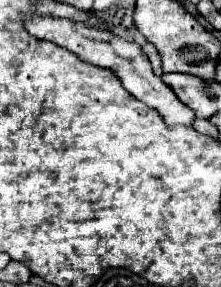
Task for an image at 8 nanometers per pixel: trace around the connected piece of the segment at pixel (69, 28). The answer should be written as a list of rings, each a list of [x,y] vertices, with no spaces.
[[[29,17],[25,21],[25,29],[39,39],[57,43],[59,47],[65,47],[69,51],[73,51],[75,55],[79,55],[83,61],[93,63],[97,67],[107,67],[113,69],[117,73],[117,77],[121,79],[123,87],[141,103],[151,105],[151,109],[159,111],[159,115],[163,117],[163,121],[169,127],[177,127],[177,125],[193,125],[195,121],[195,113],[193,109],[189,109],[185,103],[181,103],[177,99],[177,95],[161,81],[161,77],[157,77],[151,71],[149,59],[147,55],[141,51],[141,47],[137,43],[129,43],[125,39],[119,39],[117,35],[109,33],[109,31],[99,31],[99,29],[89,29],[81,23],[73,23],[69,19],[55,19],[55,17]]]

